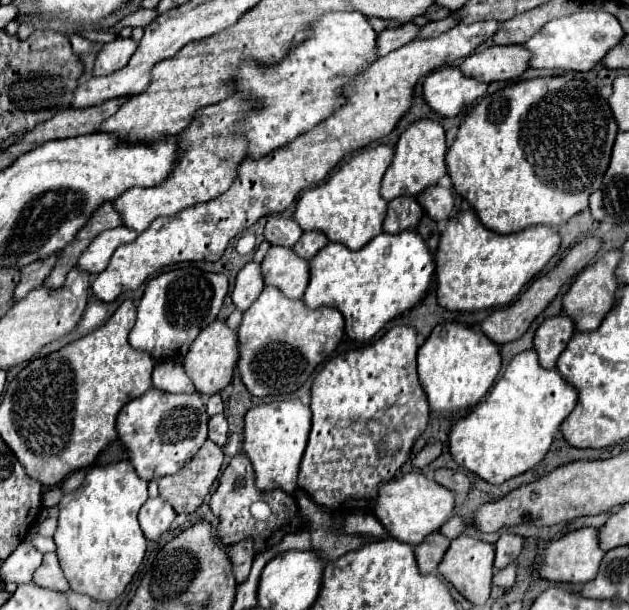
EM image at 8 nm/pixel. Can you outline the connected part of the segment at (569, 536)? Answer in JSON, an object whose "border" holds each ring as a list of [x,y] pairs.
{"border":[[[583,527],[565,533],[559,539],[553,539],[545,545],[541,551],[541,567],[539,567],[539,577],[547,581],[557,581],[557,583],[573,583],[573,585],[583,585],[591,581],[597,575],[597,569],[603,559],[603,551],[599,547],[597,539],[597,529],[595,527]]]}

